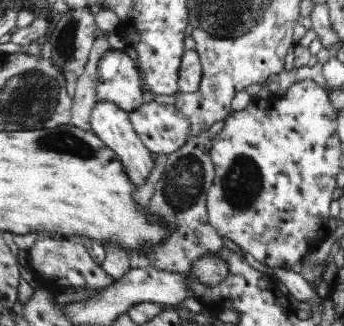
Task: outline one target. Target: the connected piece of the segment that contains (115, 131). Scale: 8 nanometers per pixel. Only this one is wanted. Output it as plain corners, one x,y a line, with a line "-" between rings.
97,101
91,111
91,125
96,136
115,154
121,162
122,170
130,181
131,187
137,189
147,183
149,175
154,168
154,160
147,146
140,140
140,137
133,129
129,121
128,112
119,109
112,103

